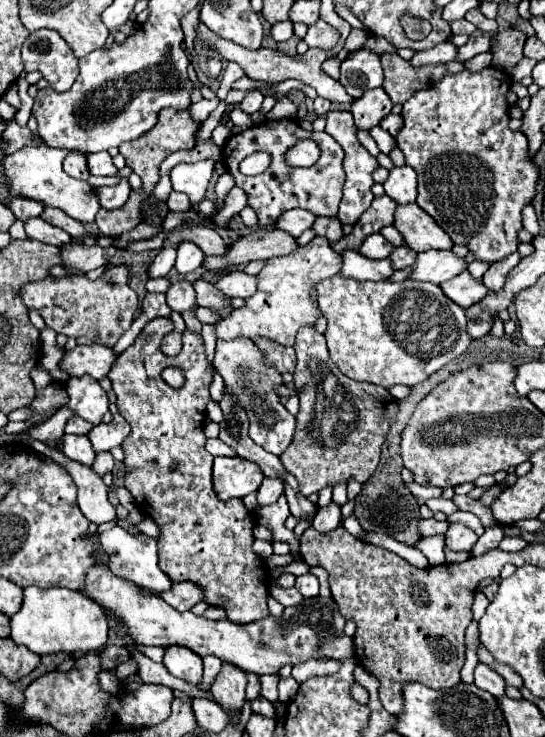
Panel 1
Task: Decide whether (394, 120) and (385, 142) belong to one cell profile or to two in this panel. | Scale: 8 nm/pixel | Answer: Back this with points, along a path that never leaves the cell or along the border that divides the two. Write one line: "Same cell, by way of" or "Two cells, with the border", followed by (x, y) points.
Two cells, with the border (379, 125), (379, 127), (381, 127), (383, 131), (387, 131), (389, 135), (392, 135), (394, 138), (396, 138)

